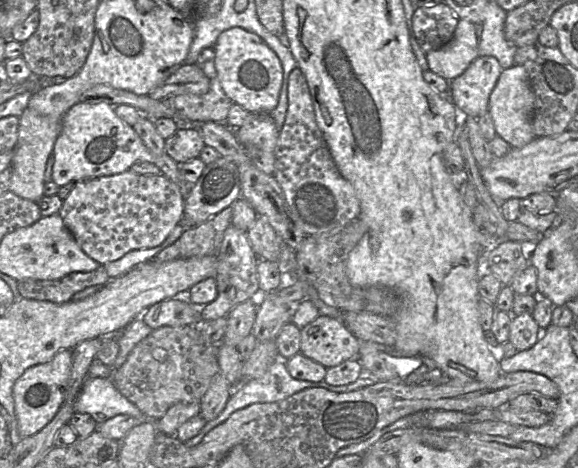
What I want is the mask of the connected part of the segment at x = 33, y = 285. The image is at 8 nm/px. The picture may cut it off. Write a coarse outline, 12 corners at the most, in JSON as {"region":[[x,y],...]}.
{"region":[[103,265],[57,280],[18,281],[24,299],[67,303],[110,280]]}

